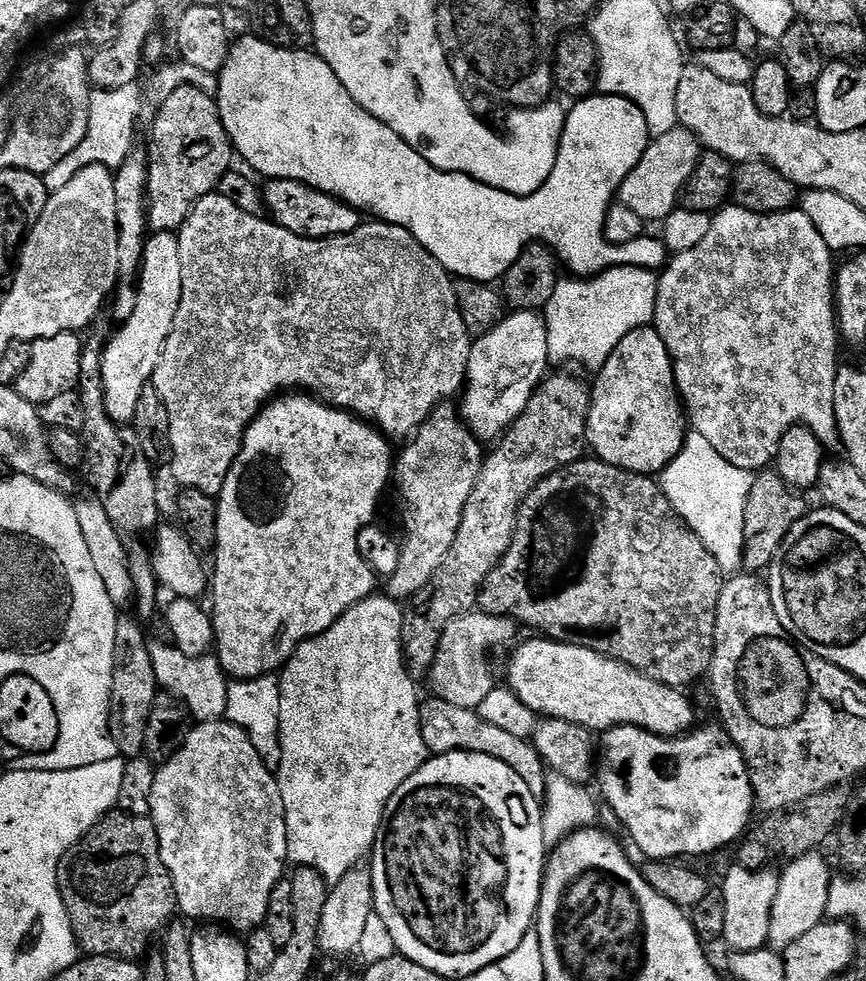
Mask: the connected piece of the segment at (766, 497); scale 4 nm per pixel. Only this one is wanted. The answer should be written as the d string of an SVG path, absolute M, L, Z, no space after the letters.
M760 470L753 475L750 494L744 515L744 566L748 574L760 574L771 568L786 534L804 517L806 505L799 491L789 488L788 483L775 470Z

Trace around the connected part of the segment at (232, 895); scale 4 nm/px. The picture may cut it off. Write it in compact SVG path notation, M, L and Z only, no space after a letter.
M227 719L210 720L200 722L193 727L192 733L186 738L186 742L173 754L165 764L159 765L156 777L154 778L154 794L150 798L152 807L151 819L156 827L156 833L160 839L160 853L162 862L166 862L166 870L172 879L172 885L176 891L176 902L181 913L185 912L192 920L213 920L213 925L225 924L228 930L235 930L240 934L247 934L263 925L268 907L272 901L274 886L278 886L280 880L285 879L284 864L289 863L288 858L288 835L286 834L286 818L282 806L282 790L276 781L276 772L270 770L269 765L254 750L254 742L246 732L243 732L237 724Z

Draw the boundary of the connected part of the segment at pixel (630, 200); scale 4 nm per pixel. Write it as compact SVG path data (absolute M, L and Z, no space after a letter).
M679 126L655 137L642 154L638 166L626 174L618 193L618 203L634 210L645 222L662 222L681 203L682 193L698 167L702 155L700 140Z

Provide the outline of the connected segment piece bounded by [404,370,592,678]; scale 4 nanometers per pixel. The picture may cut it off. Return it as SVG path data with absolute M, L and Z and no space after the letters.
M560 370L557 376L549 375L547 378L541 380L539 388L530 398L530 402L526 406L526 410L523 412L515 422L508 427L507 432L500 437L496 448L487 453L484 468L478 474L478 482L474 486L474 494L470 494L470 502L466 502L466 510L462 510L462 526L458 526L458 534L454 534L454 546L450 546L450 554L446 554L446 558L442 558L442 566L438 566L438 570L434 574L434 578L426 585L419 594L411 601L408 611L404 614L404 663L408 666L408 671L412 673L413 677L420 678L420 675L431 673L432 663L434 658L438 654L438 646L440 645L440 639L442 638L446 626L450 626L450 622L454 618L464 616L467 612L473 611L477 607L480 598L480 589L483 588L484 583L488 575L493 572L500 564L500 559L506 554L506 550L510 546L510 542L514 538L514 530L516 529L516 519L520 513L520 508L524 504L524 499L534 491L543 480L550 474L559 472L560 469L565 468L568 464L574 464L577 460L581 459L585 455L586 445L588 444L588 409L592 407L592 398L590 395L589 381L579 380L576 376L567 376L567 371Z

